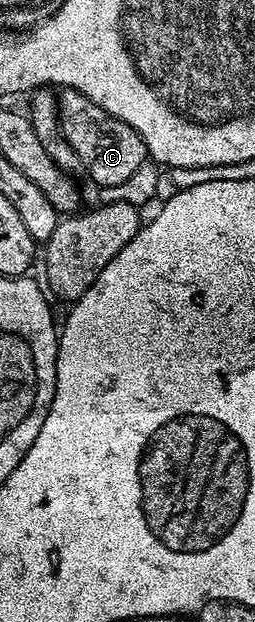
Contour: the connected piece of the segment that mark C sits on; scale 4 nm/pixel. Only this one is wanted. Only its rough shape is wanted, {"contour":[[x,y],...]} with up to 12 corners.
{"contour":[[67,87],[60,126],[97,186],[149,160],[122,119]]}

